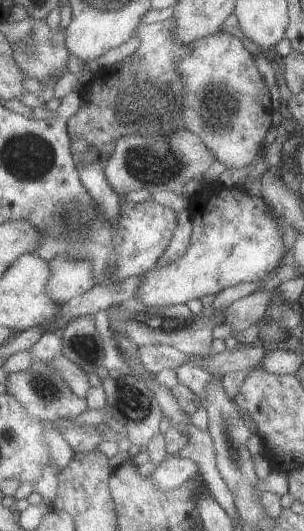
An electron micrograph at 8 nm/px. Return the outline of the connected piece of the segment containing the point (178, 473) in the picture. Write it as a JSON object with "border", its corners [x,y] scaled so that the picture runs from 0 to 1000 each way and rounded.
{"border":[[[586,861],[533,868],[516,881],[503,879],[490,900],[510,919],[569,923],[648,895],[651,881],[628,866]]]}

